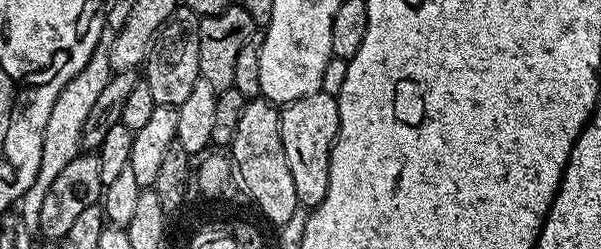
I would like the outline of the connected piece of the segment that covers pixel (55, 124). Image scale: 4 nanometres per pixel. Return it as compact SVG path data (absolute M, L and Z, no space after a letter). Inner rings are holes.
M105 30L81 74L77 74L57 94L57 102L53 102L53 110L49 114L49 122L45 122L45 138L41 142L41 166L37 170L37 178L33 178L33 186L25 190L25 194L19 201L17 208L25 222L25 226L30 232L36 233L40 226L41 207L45 199L45 194L52 189L53 182L61 170L72 162L75 156L81 152L79 143L81 142L81 130L85 130L85 118L89 118L89 110L93 102L97 102L101 90L112 78L111 63L109 62L109 50L113 50L115 33Z

